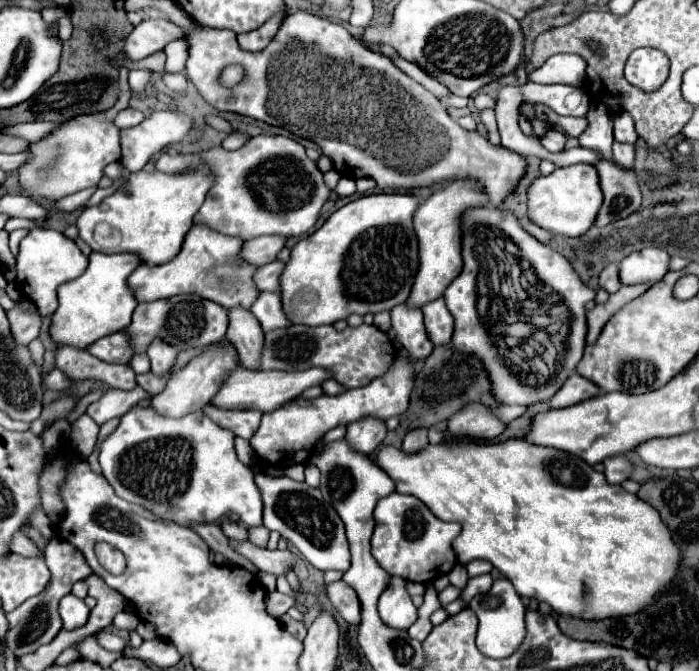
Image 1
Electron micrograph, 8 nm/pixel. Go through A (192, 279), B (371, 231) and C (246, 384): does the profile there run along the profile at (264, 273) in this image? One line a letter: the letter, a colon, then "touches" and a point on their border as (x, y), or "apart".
A: touches (255, 282)
B: touches (279, 277)
C: apart

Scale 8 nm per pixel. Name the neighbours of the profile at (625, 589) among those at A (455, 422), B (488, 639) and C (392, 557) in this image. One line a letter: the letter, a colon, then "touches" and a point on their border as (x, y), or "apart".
A: touches (469, 438)
B: touches (513, 586)
C: touches (437, 517)

